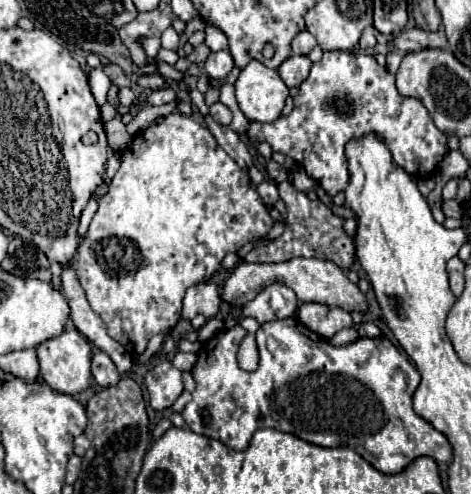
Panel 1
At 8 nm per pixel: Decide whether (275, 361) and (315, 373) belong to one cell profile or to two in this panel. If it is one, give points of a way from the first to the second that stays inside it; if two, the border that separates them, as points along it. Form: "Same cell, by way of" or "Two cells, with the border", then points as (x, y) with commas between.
Same cell, by way of (285, 376)

